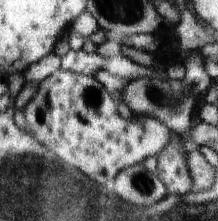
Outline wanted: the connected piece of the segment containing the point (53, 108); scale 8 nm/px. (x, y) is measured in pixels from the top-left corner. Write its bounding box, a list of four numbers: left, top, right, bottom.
[24,68,177,187]

